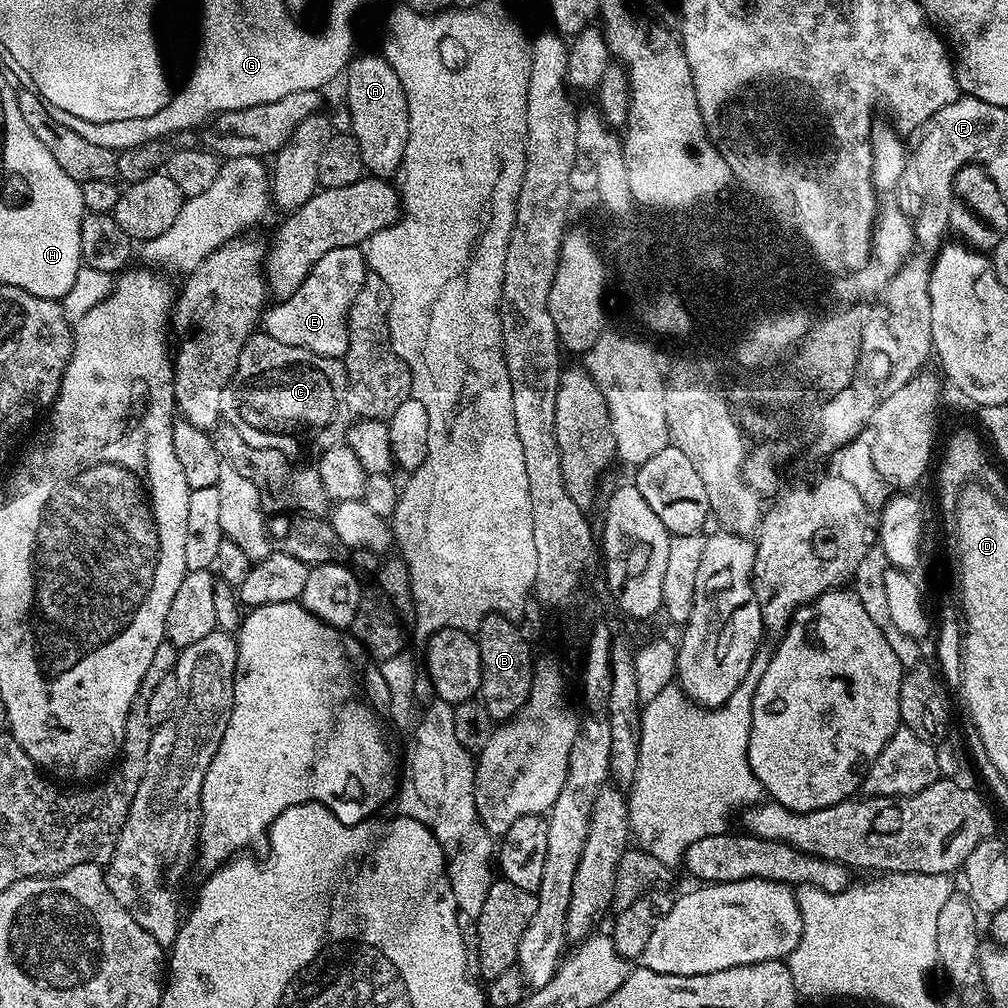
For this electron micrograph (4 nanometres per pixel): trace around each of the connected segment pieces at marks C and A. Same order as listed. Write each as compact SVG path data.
M260 330L249 336L248 341L242 346L236 372L226 390L222 390L220 419L234 427L250 446L278 450L287 458L316 458L330 446L345 439L350 427L347 391L348 375L344 369L343 359L314 354L298 346L286 346Z
M383 55L359 56L346 69L348 112L352 115L350 134L362 150L365 169L377 178L392 178L395 172L397 175L401 171L410 134L406 94L402 82L398 82L398 74L394 74L394 66L390 66Z

